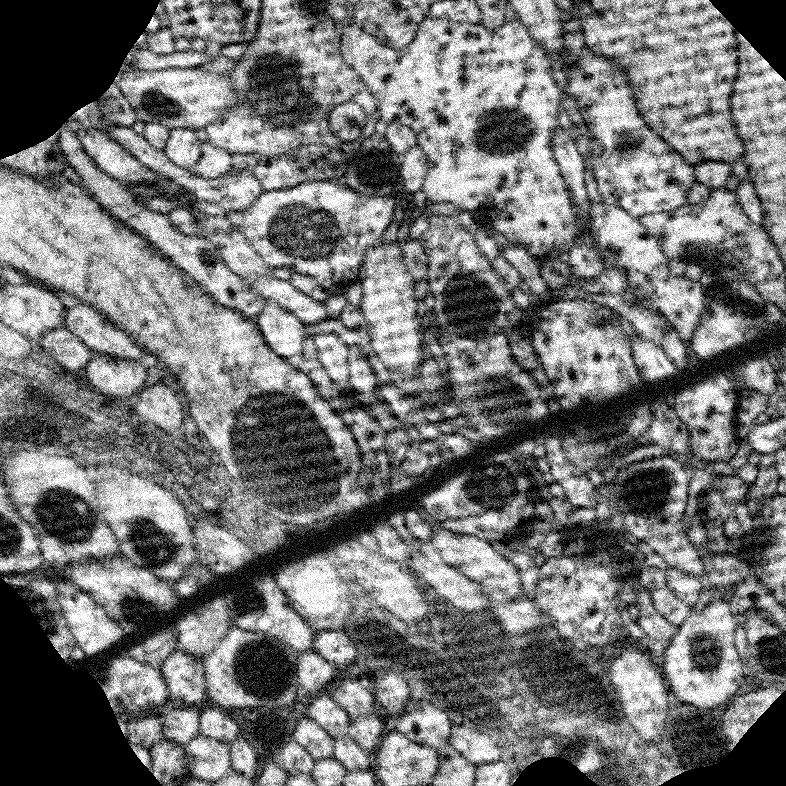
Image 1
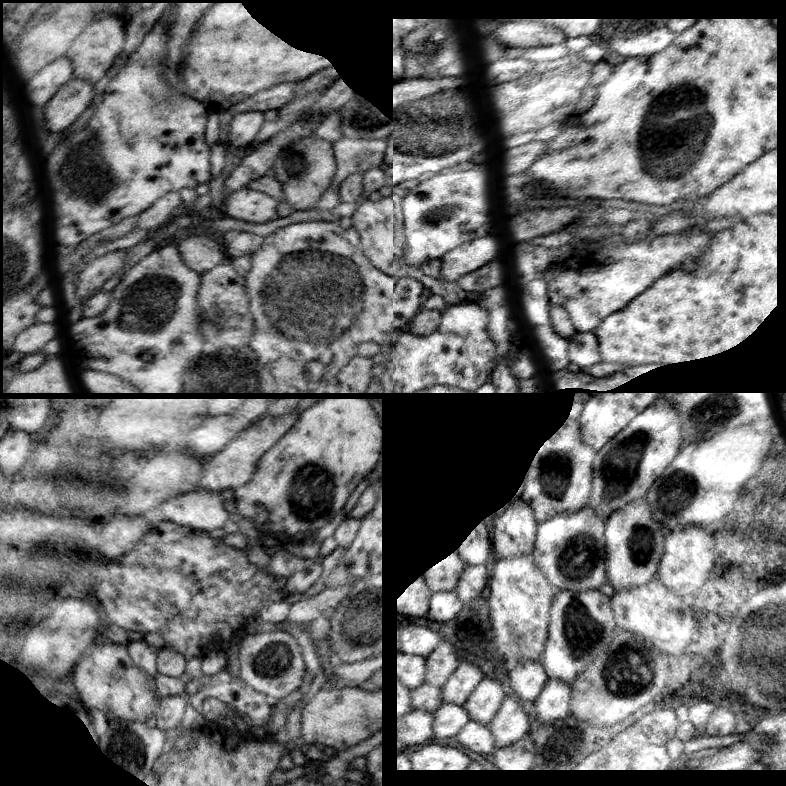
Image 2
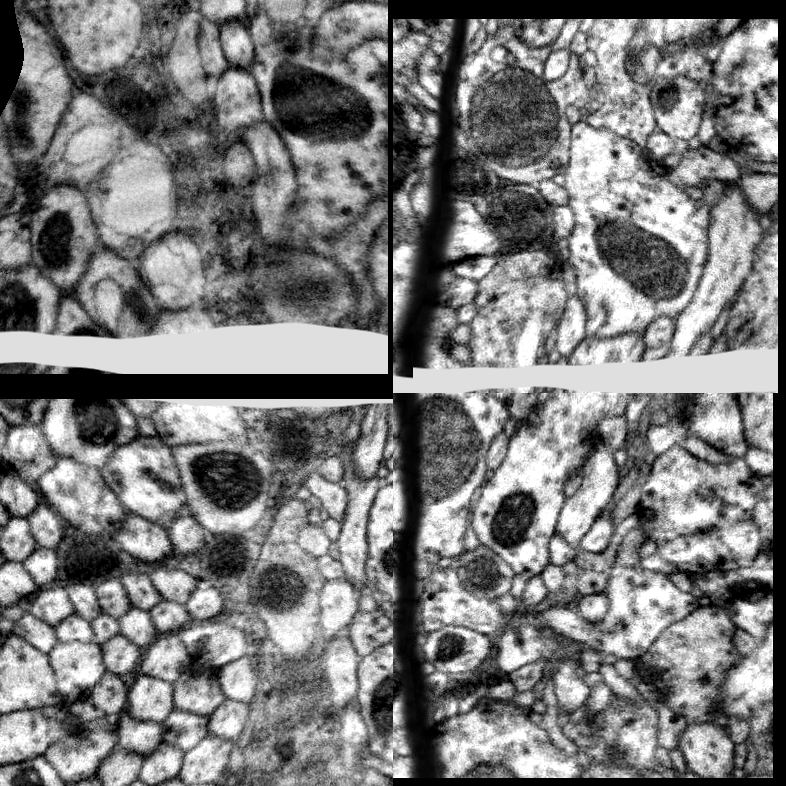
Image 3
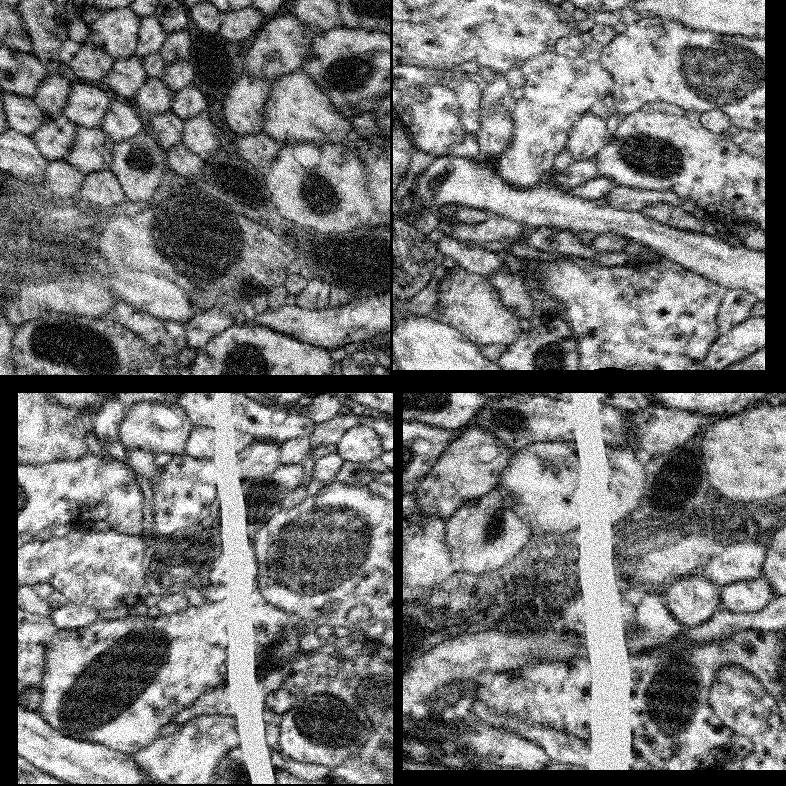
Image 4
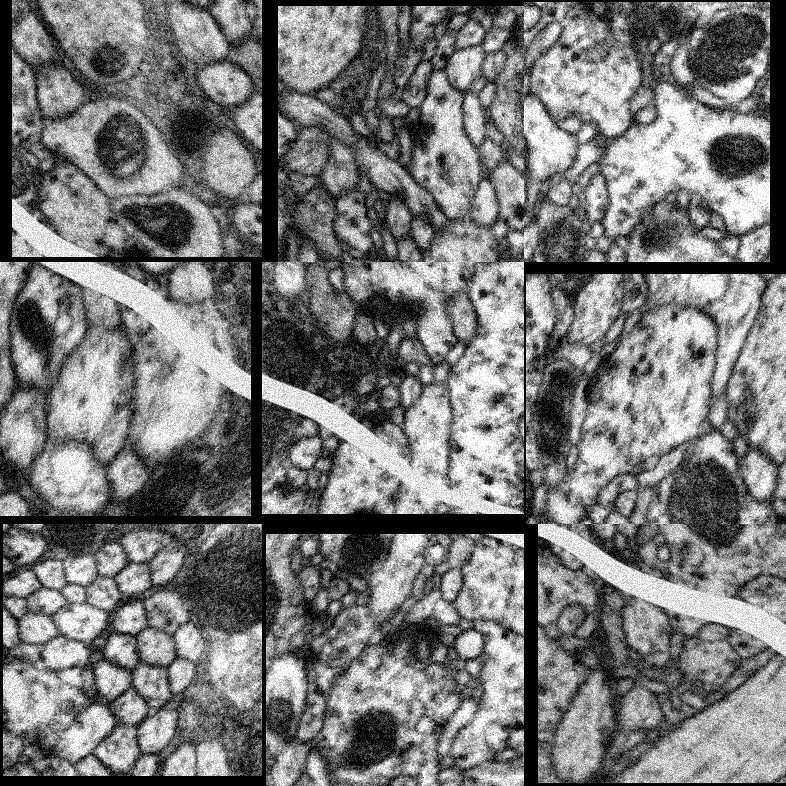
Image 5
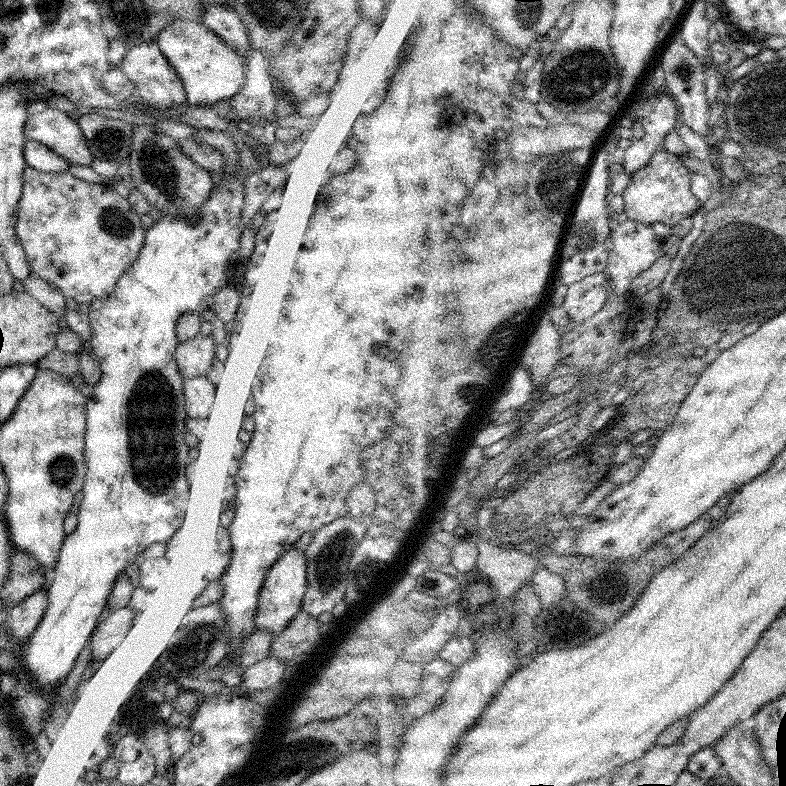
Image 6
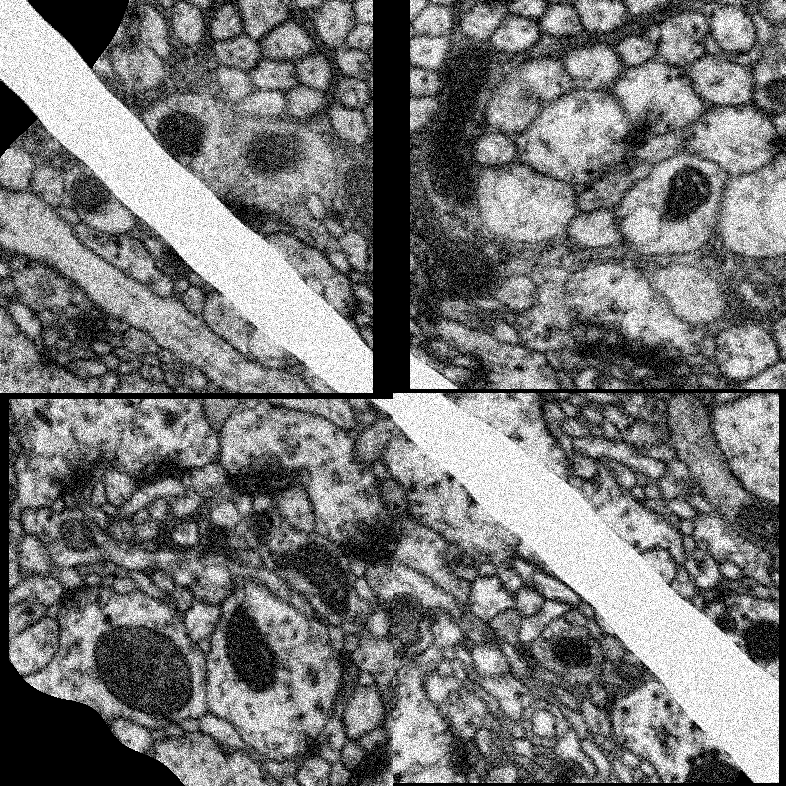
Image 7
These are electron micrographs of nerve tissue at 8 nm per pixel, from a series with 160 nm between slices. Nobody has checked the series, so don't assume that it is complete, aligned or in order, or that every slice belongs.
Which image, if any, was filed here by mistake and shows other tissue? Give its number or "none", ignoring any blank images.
6

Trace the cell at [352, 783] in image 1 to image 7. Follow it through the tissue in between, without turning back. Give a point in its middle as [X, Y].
[333, 21]

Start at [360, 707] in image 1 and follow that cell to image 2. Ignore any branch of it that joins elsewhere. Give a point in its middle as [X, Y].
[510, 724]

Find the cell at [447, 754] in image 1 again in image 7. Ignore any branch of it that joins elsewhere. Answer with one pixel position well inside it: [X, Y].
[280, 76]

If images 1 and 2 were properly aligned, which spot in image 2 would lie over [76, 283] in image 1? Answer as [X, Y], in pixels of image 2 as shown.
[105, 101]

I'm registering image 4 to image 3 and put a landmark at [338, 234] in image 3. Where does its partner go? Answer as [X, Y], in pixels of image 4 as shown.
[512, 701]

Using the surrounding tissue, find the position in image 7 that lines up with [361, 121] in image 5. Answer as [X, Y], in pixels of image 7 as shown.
[678, 445]

